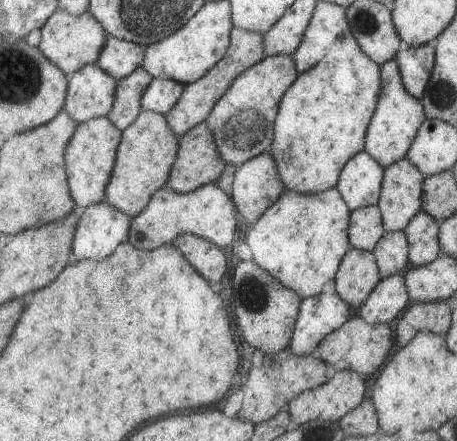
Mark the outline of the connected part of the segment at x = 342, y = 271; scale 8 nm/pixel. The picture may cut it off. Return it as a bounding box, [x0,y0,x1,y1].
[334,247,380,308]

